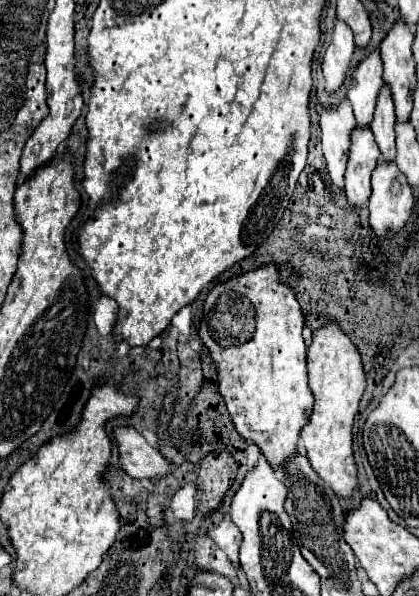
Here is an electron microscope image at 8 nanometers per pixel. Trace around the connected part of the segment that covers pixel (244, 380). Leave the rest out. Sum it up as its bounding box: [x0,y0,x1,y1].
[199,264,313,468]

